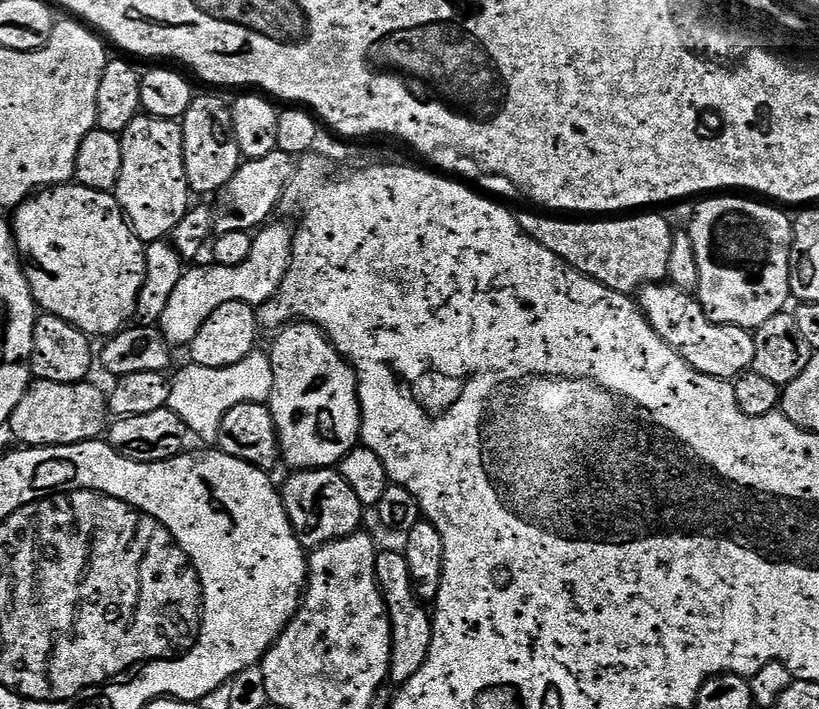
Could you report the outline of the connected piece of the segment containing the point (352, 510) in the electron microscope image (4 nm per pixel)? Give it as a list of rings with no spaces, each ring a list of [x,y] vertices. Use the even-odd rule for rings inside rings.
[[[335,467],[305,468],[293,471],[291,475],[284,488],[282,484],[282,499],[294,534],[305,550],[318,549],[361,531],[365,506],[358,502],[358,494],[350,490],[350,482],[346,482]]]

